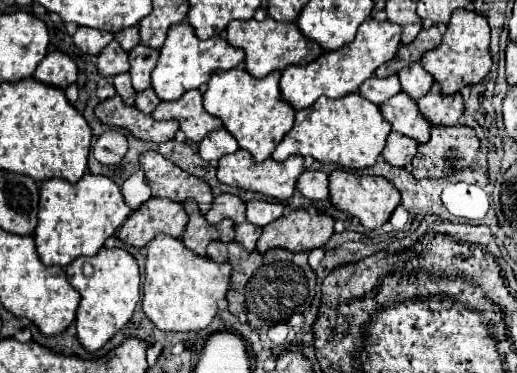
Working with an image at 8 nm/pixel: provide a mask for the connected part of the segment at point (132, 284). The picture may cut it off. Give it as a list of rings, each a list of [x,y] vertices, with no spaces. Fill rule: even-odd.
[[[101,248],[101,252],[93,258],[77,258],[73,260],[67,268],[67,278],[71,286],[81,294],[81,302],[77,308],[77,318],[75,318],[75,328],[77,328],[77,338],[81,346],[87,352],[97,352],[101,350],[107,340],[119,332],[133,316],[133,310],[139,302],[139,286],[141,286],[141,274],[135,258],[121,250],[121,248]],[[85,264],[91,266],[91,274],[85,274]]]

